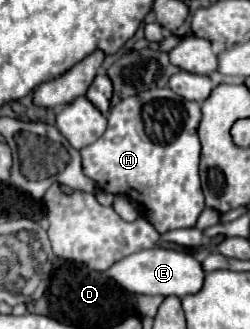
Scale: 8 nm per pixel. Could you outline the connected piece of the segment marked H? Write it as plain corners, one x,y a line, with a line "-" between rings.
152,88
152,90
140,92
138,96
124,98
110,110
106,132
96,142
80,150
84,172
104,192
124,194
130,200
134,200
140,206
142,214
146,214
146,220
160,234
168,230
178,230
178,228
194,228
198,216
206,208
200,174
198,174
200,118
202,118
200,104
184,100
182,96
170,92
170,88

